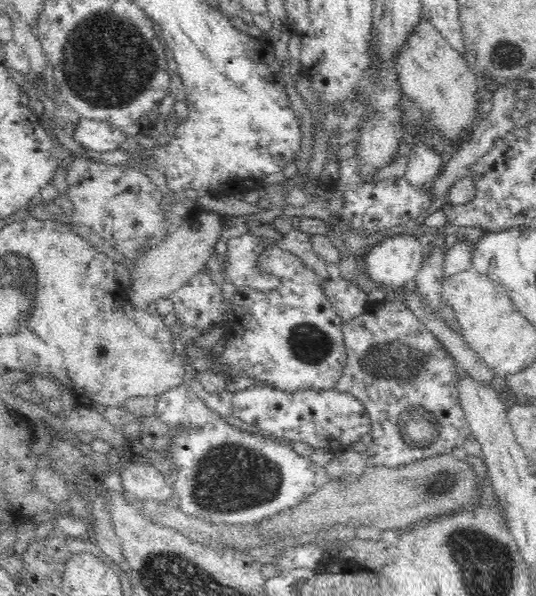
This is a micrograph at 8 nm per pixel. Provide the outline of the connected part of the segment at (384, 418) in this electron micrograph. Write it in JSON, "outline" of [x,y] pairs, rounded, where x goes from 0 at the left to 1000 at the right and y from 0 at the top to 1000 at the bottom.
{"outline":[[[735,503],[733,507],[703,505],[692,508],[687,517],[668,527],[668,532],[644,539],[638,544],[638,559],[646,581],[646,612],[642,614],[638,633],[627,641],[623,654],[649,659],[657,666],[668,668],[668,673],[681,680],[683,690],[690,698],[694,742],[675,755],[675,765],[681,768],[687,782],[720,782],[739,785],[750,780],[765,779],[767,775],[787,773],[787,770],[821,765],[843,760],[849,750],[864,750],[868,738],[881,727],[875,710],[869,706],[866,688],[854,676],[828,676],[836,669],[836,663],[847,666],[847,646],[853,646],[854,612],[845,602],[845,597],[828,581],[815,570],[812,562],[776,532],[776,527],[750,507],[750,503]]]}

